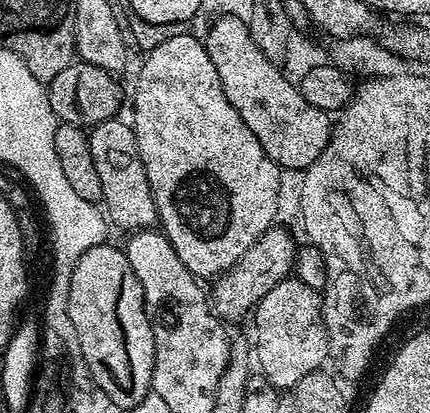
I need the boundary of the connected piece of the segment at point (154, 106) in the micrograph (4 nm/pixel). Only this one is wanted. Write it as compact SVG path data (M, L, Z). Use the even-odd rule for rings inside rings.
M185 34L175 39L166 40L161 46L148 52L143 58L143 70L139 73L139 82L135 85L135 119L133 126L136 133L137 147L140 149L141 162L144 163L145 174L148 175L149 187L152 189L152 197L156 201L156 211L158 213L158 224L161 226L162 233L167 236L169 243L173 243L173 251L189 267L189 271L194 277L200 279L214 279L220 273L233 267L261 235L265 235L267 229L276 224L275 216L279 213L279 176L281 170L278 165L265 155L261 143L257 143L257 135L245 127L245 119L237 115L233 103L225 99L221 79L217 75L217 67L213 67L213 59L209 59L209 51L202 40L197 36Z

